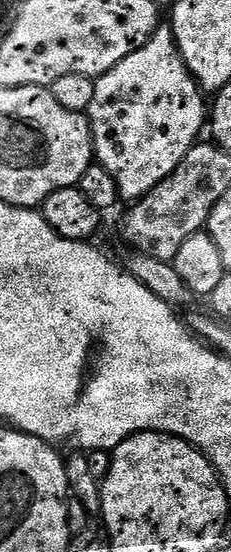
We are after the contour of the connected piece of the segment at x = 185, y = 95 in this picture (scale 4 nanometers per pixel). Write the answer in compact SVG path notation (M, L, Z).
M169 25L158 26L156 33L138 51L119 61L119 65L96 80L95 97L87 112L87 118L96 132L93 141L95 159L117 181L122 200L136 201L151 193L175 172L188 151L198 144L202 138L201 130L207 127L207 99L205 103L204 98L201 86L187 69L185 58L177 48L173 28Z

